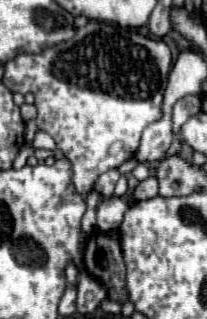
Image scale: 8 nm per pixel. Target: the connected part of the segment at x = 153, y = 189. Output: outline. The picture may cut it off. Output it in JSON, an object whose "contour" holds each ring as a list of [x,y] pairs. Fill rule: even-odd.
{"contour":[[[154,176],[142,180],[134,192],[132,192],[132,198],[134,200],[146,200],[146,198],[154,198],[158,194],[158,180],[154,180]]]}

